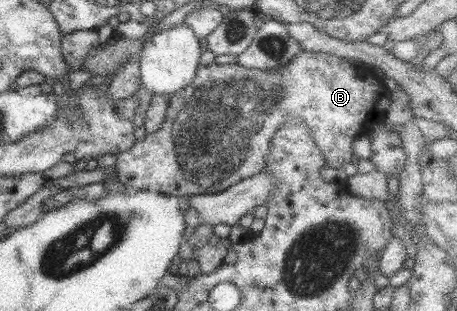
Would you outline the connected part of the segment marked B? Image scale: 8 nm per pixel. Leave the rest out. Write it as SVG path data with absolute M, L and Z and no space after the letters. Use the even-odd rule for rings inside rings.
M302 51L297 55L297 58L293 59L290 63L265 71L261 69L246 69L237 63L218 65L212 62L208 66L198 66L190 85L170 95L171 98L169 99L166 119L161 128L158 131L154 131L154 134L146 135L144 141L137 142L133 147L130 147L130 150L118 154L118 160L115 164L116 175L120 183L124 184L124 186L131 191L148 190L160 192L168 196L176 196L180 201L192 195L220 193L234 186L236 183L239 183L241 180L254 177L264 171L266 158L268 157L268 153L270 153L270 149L272 149L271 141L274 139L274 135L278 133L278 130L280 130L280 127L282 127L282 123L286 121L286 117L298 117L298 119L302 119L302 123L310 129L310 135L312 135L316 146L324 155L328 167L334 167L336 169L342 168L342 165L348 162L350 163L352 159L352 145L356 137L360 138L361 136L368 135L372 133L376 127L384 124L384 114L390 109L390 105L392 105L393 102L393 92L387 87L385 82L387 77L388 76L382 73L378 67L374 67L374 65L366 65L366 63L355 65L350 63L346 58L325 52L313 51Z

